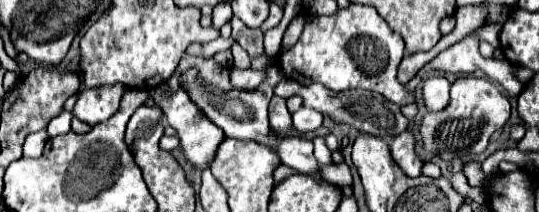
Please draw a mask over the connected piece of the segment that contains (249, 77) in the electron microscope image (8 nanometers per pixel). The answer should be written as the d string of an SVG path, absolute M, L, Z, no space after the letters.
M234 68L232 70L232 84L236 90L254 90L260 86L260 82L264 82L266 72L264 70L240 70Z

